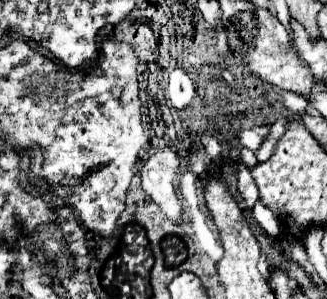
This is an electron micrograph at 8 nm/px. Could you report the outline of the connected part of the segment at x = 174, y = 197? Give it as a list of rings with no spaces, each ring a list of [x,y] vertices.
[[[162,149],[146,161],[140,171],[142,189],[162,207],[162,213],[170,219],[180,219],[182,205],[178,199],[180,157],[172,149]]]

